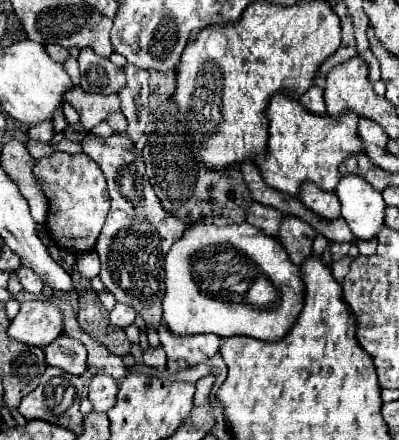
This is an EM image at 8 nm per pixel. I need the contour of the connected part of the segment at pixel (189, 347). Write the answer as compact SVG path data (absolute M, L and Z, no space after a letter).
M162 322L158 326L160 344L170 360L184 358L190 366L200 364L206 358L214 356L220 350L220 338L214 334L198 334L198 336L174 336Z

